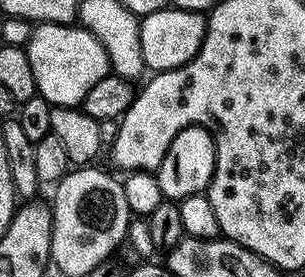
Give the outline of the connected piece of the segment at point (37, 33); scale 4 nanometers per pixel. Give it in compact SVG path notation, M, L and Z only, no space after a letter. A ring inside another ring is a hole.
M43 21L35 24L24 48L36 79L38 96L49 105L81 106L84 95L88 95L88 91L92 91L100 79L112 73L108 51L104 51L100 39L78 23L61 25Z

